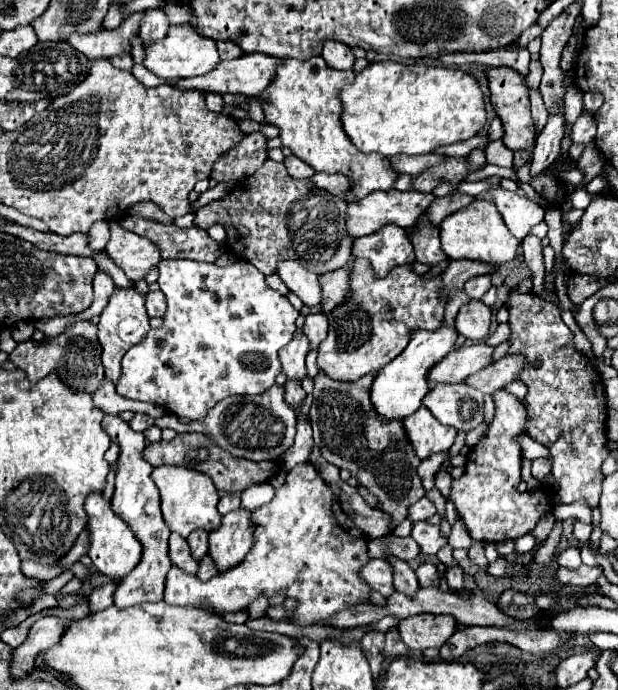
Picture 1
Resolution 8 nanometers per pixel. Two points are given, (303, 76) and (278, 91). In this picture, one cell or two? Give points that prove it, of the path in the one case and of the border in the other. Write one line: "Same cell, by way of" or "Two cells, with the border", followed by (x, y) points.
Same cell, by way of (289, 95)

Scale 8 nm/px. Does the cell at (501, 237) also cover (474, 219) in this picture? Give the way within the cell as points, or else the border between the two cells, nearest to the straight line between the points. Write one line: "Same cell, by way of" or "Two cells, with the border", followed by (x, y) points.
Same cell, by way of (488, 226)

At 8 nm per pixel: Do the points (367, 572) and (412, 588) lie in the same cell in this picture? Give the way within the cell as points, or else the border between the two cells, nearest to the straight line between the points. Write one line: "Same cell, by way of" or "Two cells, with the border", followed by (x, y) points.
Two cells, with the border (386, 559), (393, 565), (394, 585), (396, 586), (396, 592)

